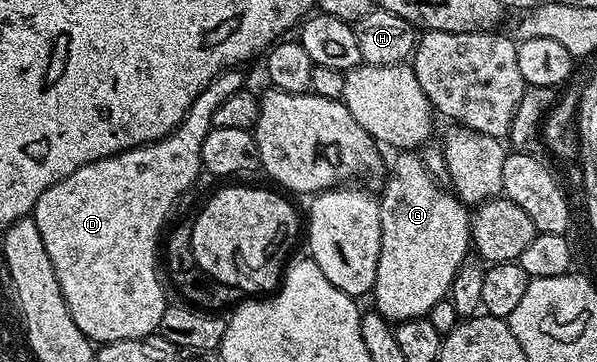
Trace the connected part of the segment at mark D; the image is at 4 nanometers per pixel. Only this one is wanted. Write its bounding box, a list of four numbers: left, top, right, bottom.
[31,69,246,344]

